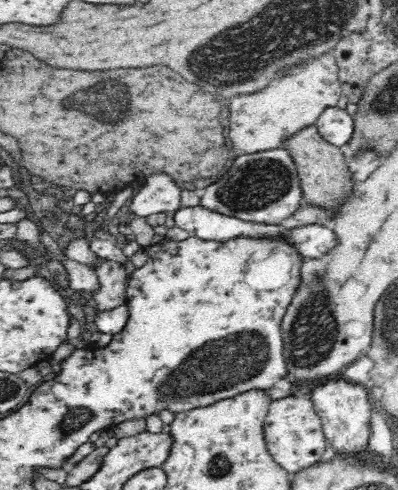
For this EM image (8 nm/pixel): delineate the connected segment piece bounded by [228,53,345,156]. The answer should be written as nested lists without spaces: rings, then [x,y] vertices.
[[[331,53],[324,55],[320,61],[302,66],[300,74],[294,72],[292,76],[280,78],[278,82],[274,82],[274,86],[268,86],[258,94],[232,98],[228,104],[230,152],[237,156],[282,148],[286,141],[314,126],[326,109],[336,108],[338,100],[344,95],[339,68]]]

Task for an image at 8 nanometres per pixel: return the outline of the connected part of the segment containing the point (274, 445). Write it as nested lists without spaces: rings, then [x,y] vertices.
[[[291,394],[289,397],[273,400],[266,414],[263,435],[272,458],[290,474],[296,474],[322,462],[320,460],[326,452],[327,438],[311,396]]]

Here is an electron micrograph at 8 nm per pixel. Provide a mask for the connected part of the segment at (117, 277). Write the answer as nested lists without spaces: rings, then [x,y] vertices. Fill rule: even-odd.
[[[108,260],[99,264],[97,276],[101,288],[94,298],[100,311],[114,310],[127,301],[124,270],[122,265]]]

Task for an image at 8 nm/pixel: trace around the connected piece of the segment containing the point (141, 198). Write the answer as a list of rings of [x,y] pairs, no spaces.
[[[162,174],[152,175],[145,181],[145,185],[142,185],[128,207],[136,217],[149,218],[154,215],[176,213],[180,210],[183,188],[181,184]]]

